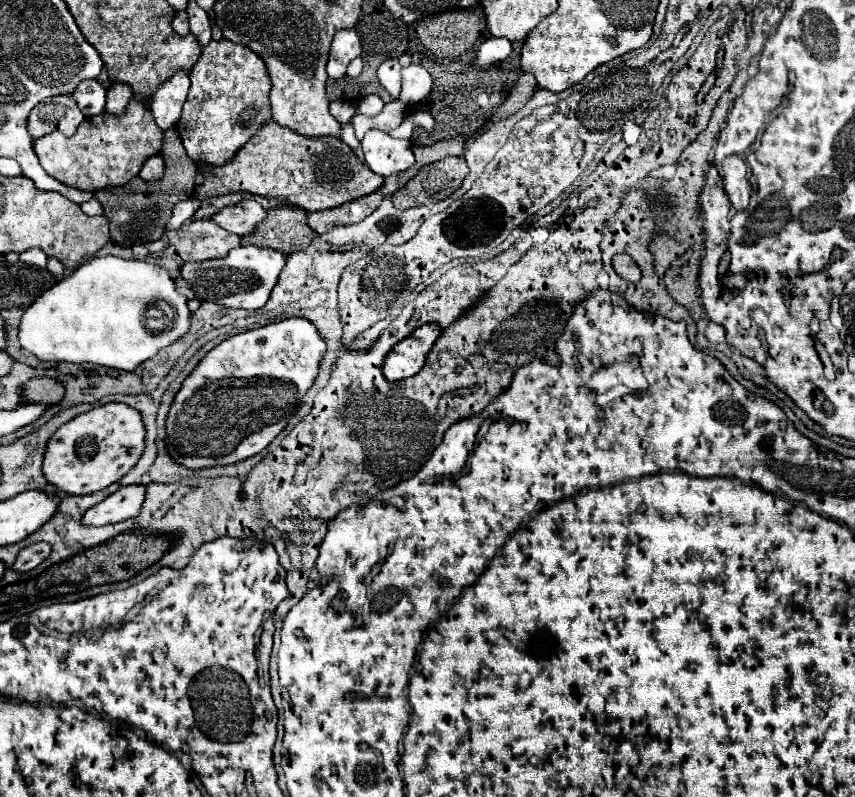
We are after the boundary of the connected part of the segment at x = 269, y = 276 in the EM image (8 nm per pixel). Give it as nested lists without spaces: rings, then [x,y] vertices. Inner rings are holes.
[[[238,247],[232,249],[222,259],[208,259],[200,263],[184,263],[180,269],[180,277],[194,291],[200,301],[214,301],[224,307],[240,307],[240,309],[260,309],[266,305],[272,287],[276,285],[278,273],[284,267],[286,257],[274,249],[262,247]]]

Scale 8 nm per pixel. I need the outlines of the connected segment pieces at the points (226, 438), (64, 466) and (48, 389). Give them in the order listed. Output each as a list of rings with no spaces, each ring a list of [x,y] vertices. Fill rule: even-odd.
[[[288,317],[224,339],[186,377],[172,403],[166,419],[168,453],[188,469],[238,463],[260,453],[288,425],[290,417],[294,417],[306,391],[312,387],[312,381],[316,381],[320,359],[326,349],[326,339],[306,317]],[[232,379],[244,379],[244,385],[232,385]]]
[[[108,403],[80,413],[76,419],[64,423],[48,441],[44,455],[44,475],[58,491],[66,493],[94,493],[110,483],[120,481],[144,453],[146,427],[142,415],[126,403]]]
[[[32,379],[26,383],[26,391],[24,397],[30,403],[46,403],[46,405],[54,405],[60,403],[64,397],[66,389],[60,381],[56,379]]]

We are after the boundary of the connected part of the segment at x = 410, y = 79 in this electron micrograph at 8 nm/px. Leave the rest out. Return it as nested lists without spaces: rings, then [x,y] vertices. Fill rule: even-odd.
[[[408,65],[402,69],[402,93],[400,101],[404,105],[414,105],[428,97],[432,89],[432,75],[422,65]]]

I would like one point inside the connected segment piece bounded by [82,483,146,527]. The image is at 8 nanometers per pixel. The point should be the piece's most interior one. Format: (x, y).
(127, 502)

